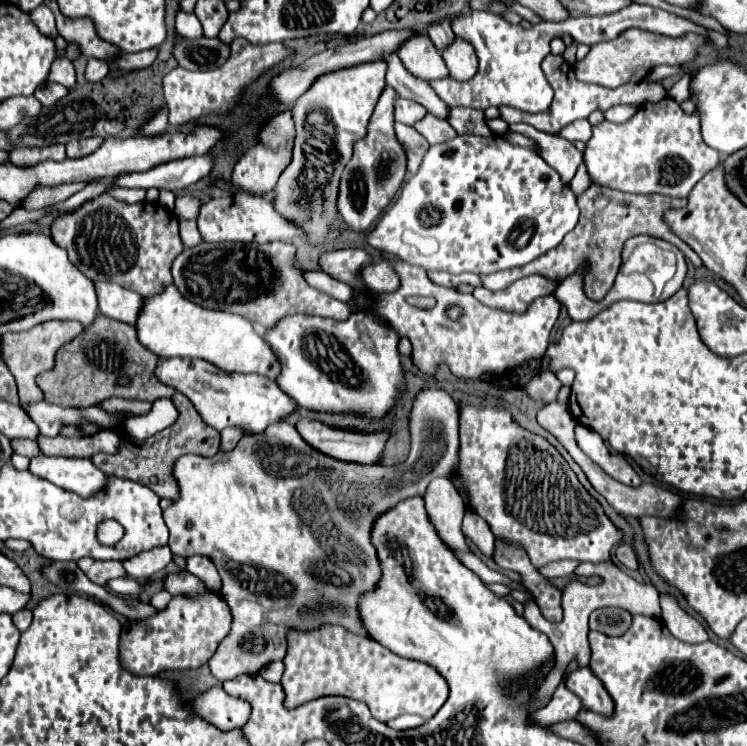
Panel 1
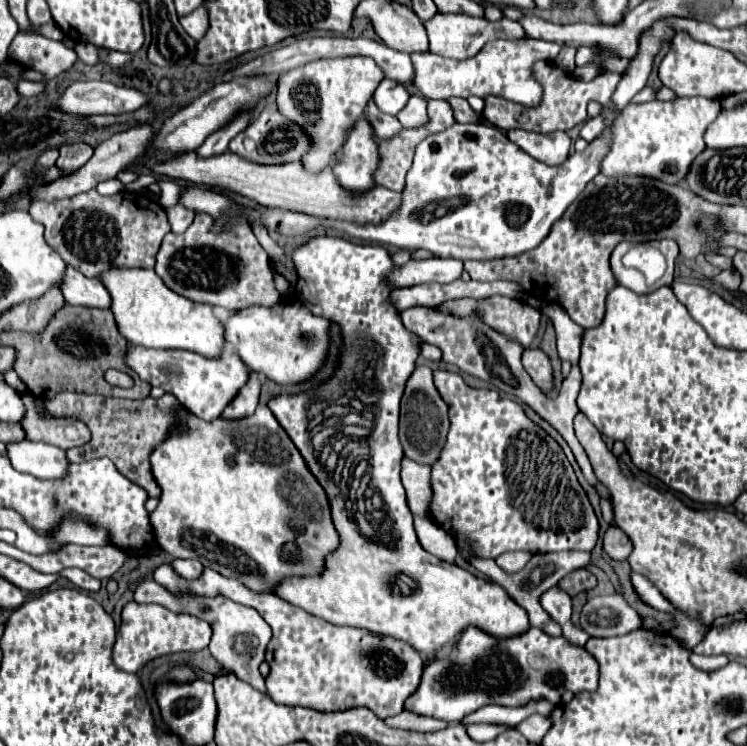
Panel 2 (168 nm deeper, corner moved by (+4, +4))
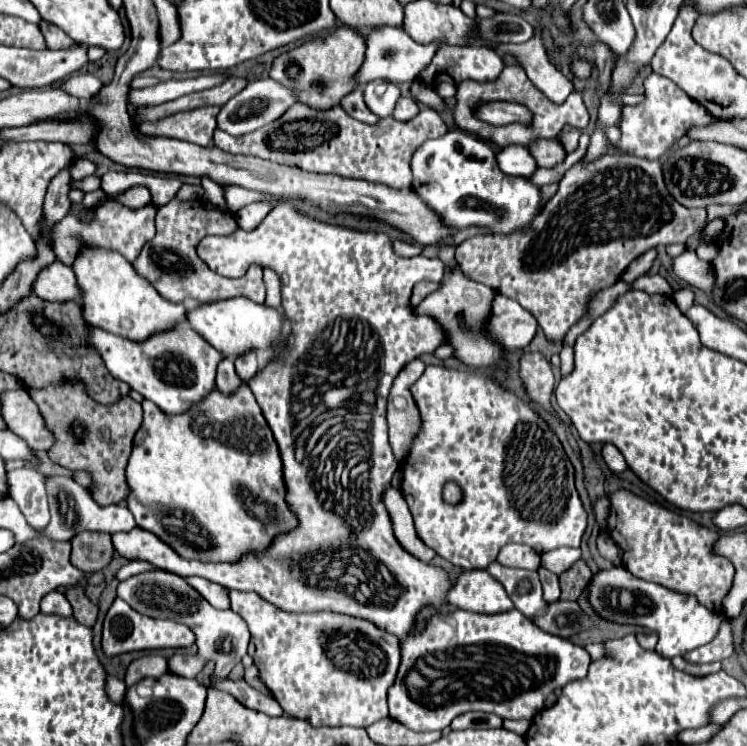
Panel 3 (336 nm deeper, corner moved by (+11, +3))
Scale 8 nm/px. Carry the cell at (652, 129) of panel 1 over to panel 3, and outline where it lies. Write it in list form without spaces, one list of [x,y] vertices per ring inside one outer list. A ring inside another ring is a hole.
[[[651,73],[645,79],[645,99],[645,103],[623,107],[623,117],[619,123],[621,137],[615,143],[615,149],[621,153],[655,161],[669,153],[675,147],[675,143],[689,133],[689,129],[705,127],[717,121],[711,117],[711,113],[707,113],[705,107],[701,107],[697,101],[685,95],[677,85],[673,85],[673,81],[657,73]]]

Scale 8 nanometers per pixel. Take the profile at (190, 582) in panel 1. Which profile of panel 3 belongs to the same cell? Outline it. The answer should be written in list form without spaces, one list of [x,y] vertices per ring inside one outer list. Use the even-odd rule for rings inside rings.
[[[225,589],[225,593],[231,601],[231,609],[249,625],[251,645],[255,647],[251,657],[255,659],[263,685],[273,693],[285,715],[305,719],[315,727],[369,727],[375,721],[389,717],[387,691],[395,683],[401,665],[401,645],[395,635],[389,635],[377,629],[377,625],[357,617],[345,617],[339,613],[287,613],[267,603],[263,597],[257,597],[257,593],[233,589]]]

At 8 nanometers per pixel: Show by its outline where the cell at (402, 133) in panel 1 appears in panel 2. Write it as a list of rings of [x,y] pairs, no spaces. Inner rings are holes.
[[[374,100],[368,102],[368,108],[364,110],[364,116],[368,116],[368,122],[372,124],[376,136],[380,136],[380,138],[384,138],[384,140],[392,138],[394,134],[398,134],[398,132],[402,130],[402,124],[398,122],[398,118],[380,112],[378,106],[374,104]]]

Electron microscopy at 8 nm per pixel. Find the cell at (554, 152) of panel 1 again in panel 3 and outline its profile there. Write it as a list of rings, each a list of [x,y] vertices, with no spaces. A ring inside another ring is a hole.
[[[507,145],[497,153],[497,163],[509,175],[533,175],[537,171],[537,161],[525,145]]]

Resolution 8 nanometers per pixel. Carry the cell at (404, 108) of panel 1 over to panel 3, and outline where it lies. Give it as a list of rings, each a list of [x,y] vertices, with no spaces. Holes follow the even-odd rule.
[[[375,79],[365,87],[365,101],[367,107],[379,115],[379,117],[389,117],[397,105],[397,99],[401,97],[401,91],[395,83],[391,81],[381,81]]]

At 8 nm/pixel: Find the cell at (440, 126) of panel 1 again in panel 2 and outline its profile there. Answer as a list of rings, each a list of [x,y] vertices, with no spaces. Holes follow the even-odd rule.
[[[410,96],[404,110],[396,116],[402,124],[402,128],[418,128],[428,122],[426,114],[426,100],[422,96]]]

